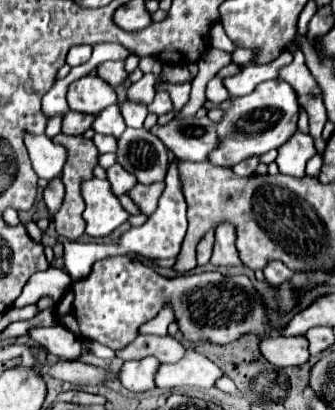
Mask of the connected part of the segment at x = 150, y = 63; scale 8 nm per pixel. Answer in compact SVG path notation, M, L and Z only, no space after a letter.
M145 56L140 58L138 67L143 73L153 73L158 76L162 70L163 63L156 57Z

